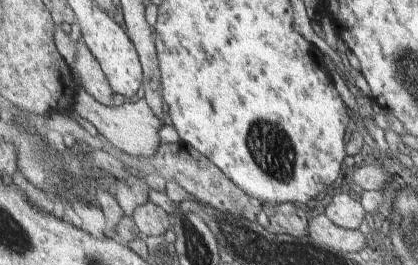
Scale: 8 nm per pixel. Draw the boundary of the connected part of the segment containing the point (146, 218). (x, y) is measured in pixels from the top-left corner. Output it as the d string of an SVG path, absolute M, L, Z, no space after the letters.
M149 200L144 206L137 207L134 211L134 218L143 237L163 236L174 227L170 212L153 200Z

